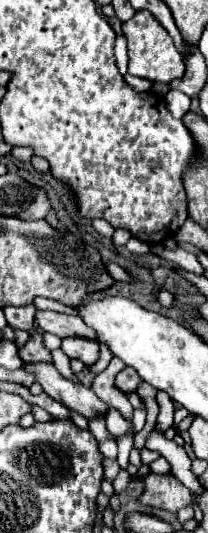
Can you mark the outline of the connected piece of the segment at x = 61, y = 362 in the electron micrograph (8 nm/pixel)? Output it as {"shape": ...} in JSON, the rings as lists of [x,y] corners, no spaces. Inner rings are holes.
{"shape":[[[53,350],[53,352],[51,352],[51,356],[53,356],[53,366],[55,366],[63,376],[67,376],[71,382],[75,382],[75,384],[83,386],[83,384],[79,382],[79,378],[73,374],[73,370],[71,370],[71,366],[69,366],[69,358],[67,358],[61,350]]]}

